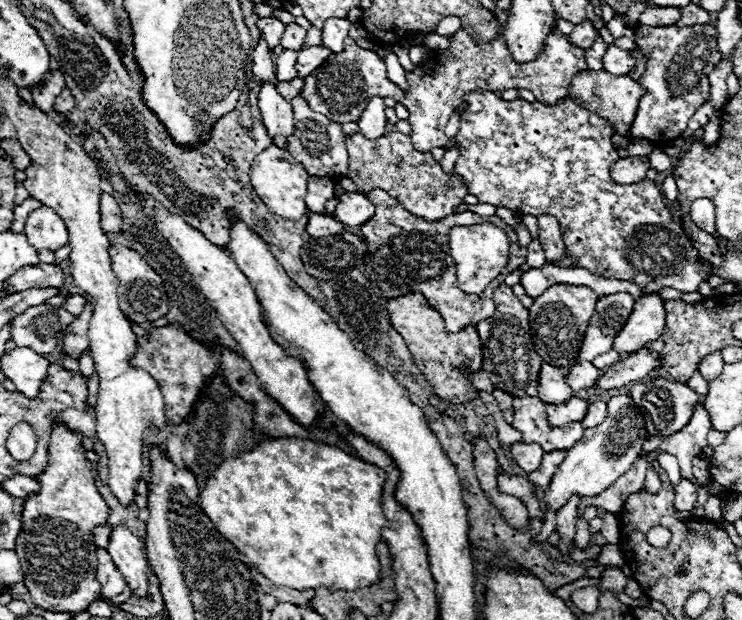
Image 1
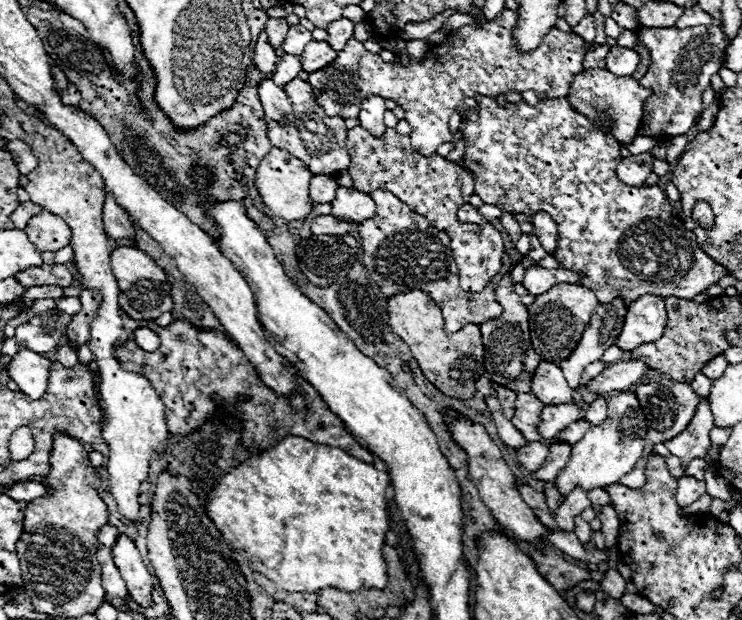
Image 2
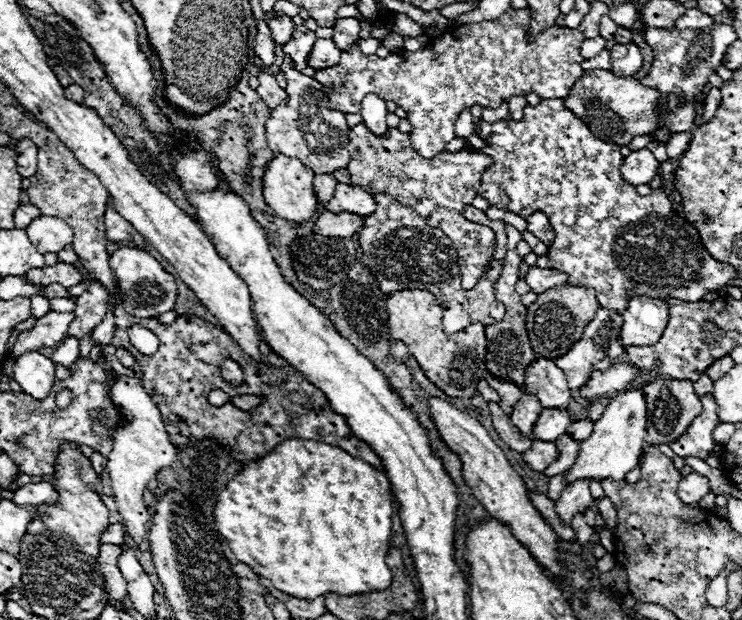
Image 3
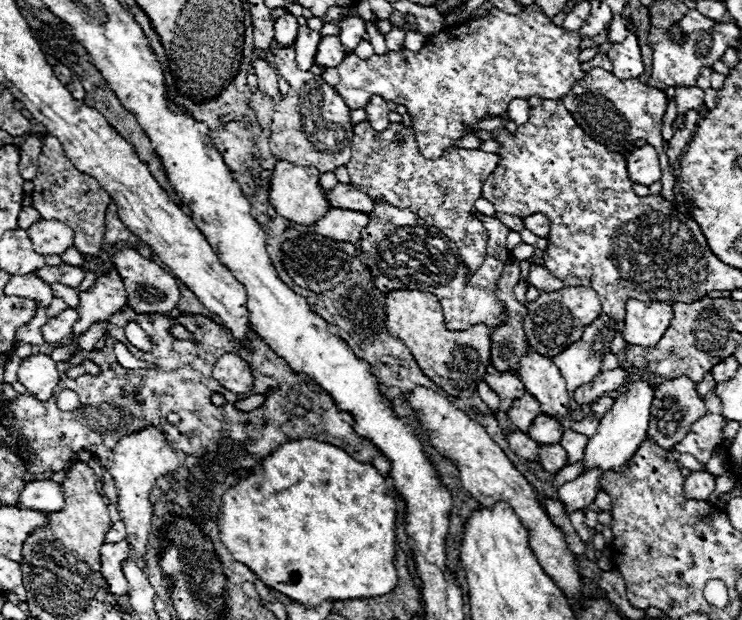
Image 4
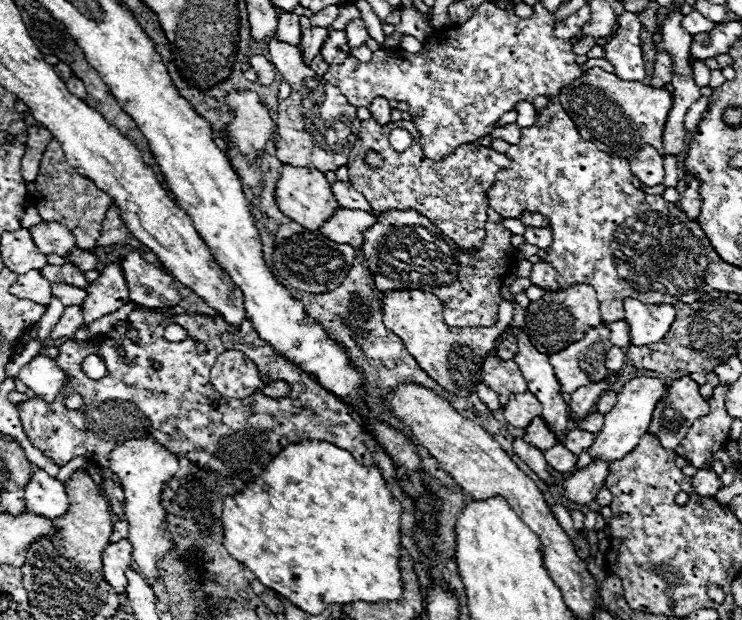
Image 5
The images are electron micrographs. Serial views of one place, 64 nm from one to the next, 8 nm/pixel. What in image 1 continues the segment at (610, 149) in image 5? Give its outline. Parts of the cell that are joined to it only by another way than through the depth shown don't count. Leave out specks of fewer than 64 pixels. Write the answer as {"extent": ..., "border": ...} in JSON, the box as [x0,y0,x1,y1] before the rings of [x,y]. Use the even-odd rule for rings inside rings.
{"extent":[568,70,646,136],"border":[[[584,70],[572,78],[572,88],[568,96],[582,108],[588,108],[588,112],[596,112],[600,118],[608,120],[620,136],[628,136],[628,130],[636,118],[638,102],[644,94],[646,90],[630,76],[614,76],[606,70]]]}

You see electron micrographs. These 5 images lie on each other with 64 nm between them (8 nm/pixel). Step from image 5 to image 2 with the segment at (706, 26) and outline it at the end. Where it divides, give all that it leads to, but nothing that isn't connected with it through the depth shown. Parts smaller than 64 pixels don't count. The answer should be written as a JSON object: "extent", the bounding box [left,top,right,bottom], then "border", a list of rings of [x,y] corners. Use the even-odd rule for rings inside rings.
{"extent":[676,6,712,28],"border":[[[692,6],[686,8],[684,14],[676,20],[676,28],[692,28],[692,26],[710,26],[712,24],[712,16],[708,16],[702,8]]]}

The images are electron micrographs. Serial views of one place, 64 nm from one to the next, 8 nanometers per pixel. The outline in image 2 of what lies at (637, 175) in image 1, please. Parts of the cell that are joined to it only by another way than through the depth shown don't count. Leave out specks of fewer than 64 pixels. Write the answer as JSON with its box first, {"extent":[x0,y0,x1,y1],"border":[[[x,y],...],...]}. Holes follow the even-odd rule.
{"extent":[616,152,654,186],"border":[[[650,152],[628,156],[628,158],[622,158],[622,162],[616,168],[616,174],[628,186],[642,186],[652,174],[652,162],[654,158]]]}

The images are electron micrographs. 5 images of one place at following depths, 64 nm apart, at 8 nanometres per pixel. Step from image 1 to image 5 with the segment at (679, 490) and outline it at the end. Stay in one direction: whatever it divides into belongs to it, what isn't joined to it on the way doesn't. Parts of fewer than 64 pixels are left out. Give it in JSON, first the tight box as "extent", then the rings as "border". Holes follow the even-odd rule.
{"extent":[692,470,722,496],"border":[[[698,470],[692,476],[692,484],[700,496],[714,496],[722,488],[720,476],[712,470]]]}

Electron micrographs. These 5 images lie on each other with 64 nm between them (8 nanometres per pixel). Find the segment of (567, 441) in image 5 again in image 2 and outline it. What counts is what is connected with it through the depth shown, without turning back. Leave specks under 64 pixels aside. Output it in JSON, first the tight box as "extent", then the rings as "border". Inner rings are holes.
{"extent":[534,444,572,482],"border":[[[552,444],[548,460],[544,462],[544,466],[540,470],[534,472],[534,478],[536,480],[544,480],[544,482],[554,480],[558,476],[558,472],[568,464],[570,452],[572,452],[570,444]]]}

